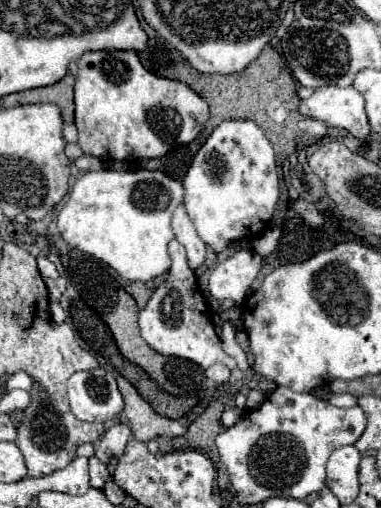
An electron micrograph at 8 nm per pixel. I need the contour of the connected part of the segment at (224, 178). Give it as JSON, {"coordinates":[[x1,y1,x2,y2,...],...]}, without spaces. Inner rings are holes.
{"coordinates":[[253,120,221,122,195,154,187,176,183,178,183,188,187,214,206,245,205,260,201,265,208,267,229,242,263,232,273,216,280,194,273,146],[207,246,214,252,206,251]]}

